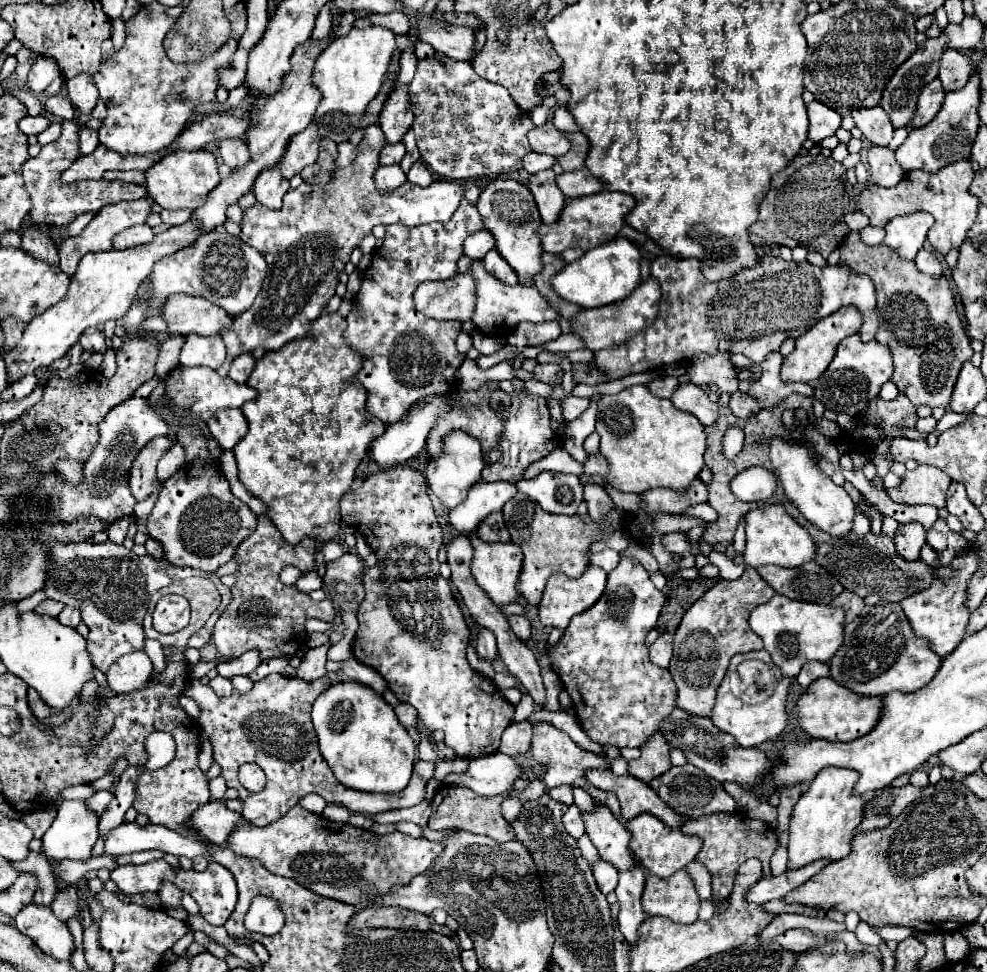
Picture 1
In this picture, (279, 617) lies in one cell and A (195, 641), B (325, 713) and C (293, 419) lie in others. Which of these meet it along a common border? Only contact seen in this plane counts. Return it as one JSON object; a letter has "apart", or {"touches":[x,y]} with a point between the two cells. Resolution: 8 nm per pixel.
{"A":{"touches":[215,624]},"B":"apart","C":{"touches":[282,535]}}

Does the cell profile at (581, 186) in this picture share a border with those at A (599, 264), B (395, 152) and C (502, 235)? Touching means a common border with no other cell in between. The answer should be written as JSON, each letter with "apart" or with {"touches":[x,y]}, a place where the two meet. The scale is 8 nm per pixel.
{"A":"apart","B":"apart","C":"apart"}

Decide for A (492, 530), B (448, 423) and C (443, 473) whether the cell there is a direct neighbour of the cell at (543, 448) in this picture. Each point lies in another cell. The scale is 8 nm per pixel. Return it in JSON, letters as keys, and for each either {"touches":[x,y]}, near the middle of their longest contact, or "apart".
{"A":"apart","B":{"touches":[501,432]},"C":{"touches":[481,472]}}

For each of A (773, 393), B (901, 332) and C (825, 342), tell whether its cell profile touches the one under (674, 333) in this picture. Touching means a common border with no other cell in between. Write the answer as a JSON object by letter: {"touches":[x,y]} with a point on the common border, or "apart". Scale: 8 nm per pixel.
{"A":{"touches":[767,354]},"B":{"touches":[874,292]},"C":{"touches":[833,313]}}

